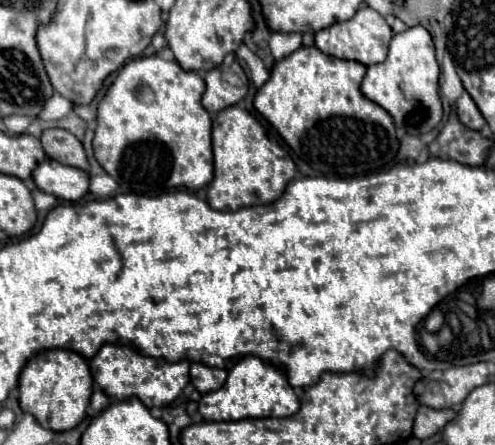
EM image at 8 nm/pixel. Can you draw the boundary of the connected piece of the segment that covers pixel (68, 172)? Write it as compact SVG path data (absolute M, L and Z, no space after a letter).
M55 159L41 161L33 171L33 181L37 189L63 201L77 201L89 189L89 175L85 171L57 163Z

